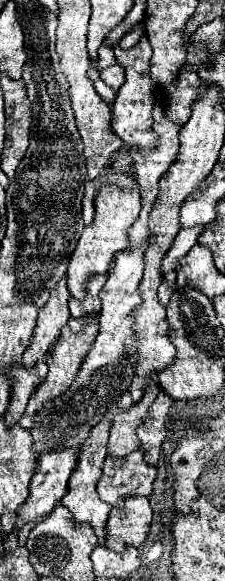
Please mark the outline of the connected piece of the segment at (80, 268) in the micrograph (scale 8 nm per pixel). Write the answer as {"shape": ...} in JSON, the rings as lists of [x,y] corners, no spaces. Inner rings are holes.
{"shape":[[[108,170],[100,174],[102,188],[94,200],[96,216],[90,226],[84,228],[78,246],[68,264],[68,290],[74,298],[84,300],[86,284],[96,274],[108,274],[116,254],[128,246],[128,228],[140,214],[140,194],[136,176],[108,176]]]}

